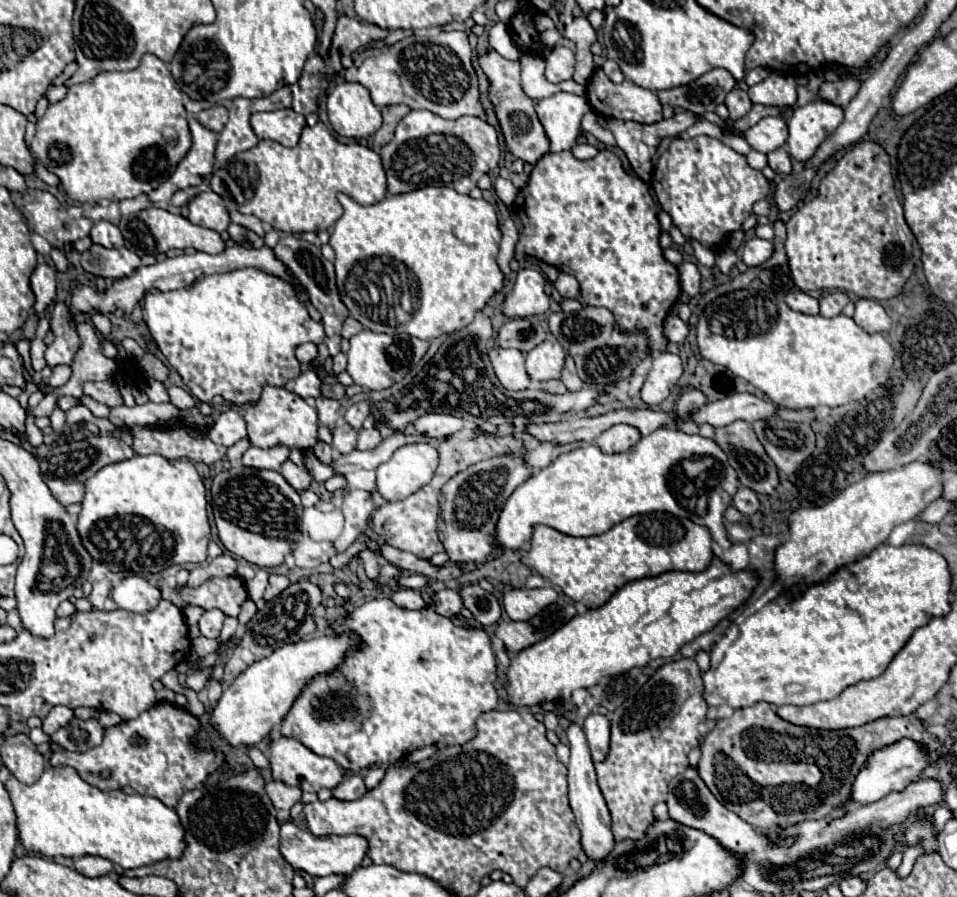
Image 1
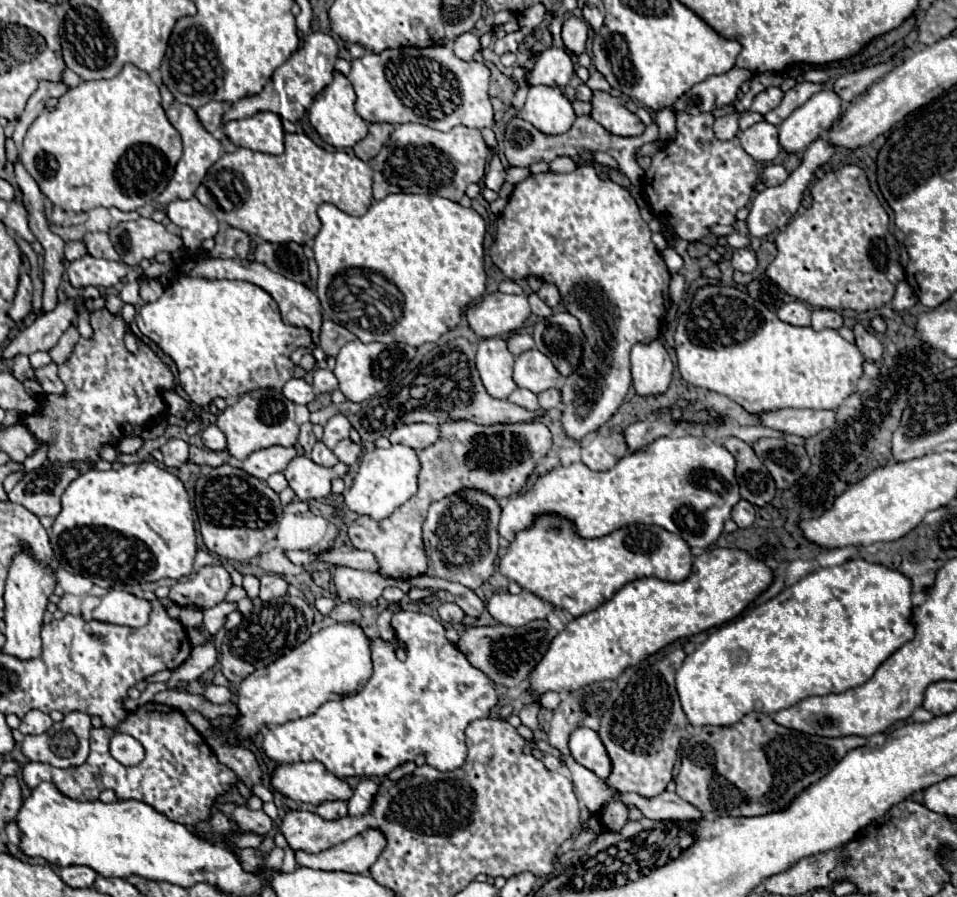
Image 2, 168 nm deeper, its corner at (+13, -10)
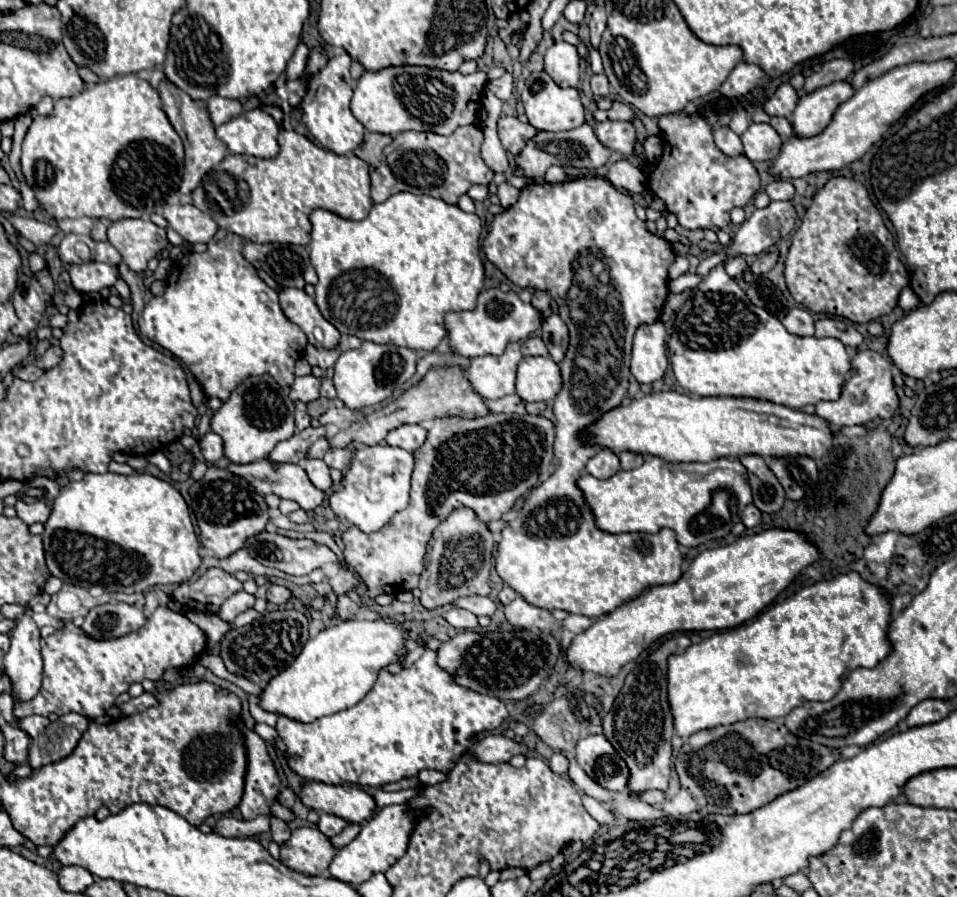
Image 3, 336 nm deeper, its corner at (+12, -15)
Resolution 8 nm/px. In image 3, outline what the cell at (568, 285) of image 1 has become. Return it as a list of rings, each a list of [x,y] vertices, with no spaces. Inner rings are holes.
[[[533,292],[533,300],[531,300],[531,304],[537,308],[537,310],[541,310],[541,312],[547,312],[549,308],[551,308],[551,296],[547,294],[547,292]]]

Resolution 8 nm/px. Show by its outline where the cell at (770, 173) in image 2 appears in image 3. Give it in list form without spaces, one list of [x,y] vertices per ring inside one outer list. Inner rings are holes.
[[[773,180],[767,184],[765,192],[771,200],[793,200],[795,186],[789,180]]]

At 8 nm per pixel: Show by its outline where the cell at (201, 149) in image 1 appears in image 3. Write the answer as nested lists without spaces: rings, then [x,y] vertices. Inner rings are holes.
[[[167,78],[159,84],[157,92],[161,96],[163,110],[167,112],[167,118],[171,120],[171,126],[175,128],[175,132],[179,132],[179,136],[185,144],[185,176],[183,176],[181,192],[191,194],[195,190],[195,186],[201,182],[201,178],[205,176],[205,172],[209,172],[215,164],[219,164],[227,156],[227,146],[215,136],[215,126],[209,118],[205,102],[189,98],[187,92],[183,92],[175,84],[171,84]]]

